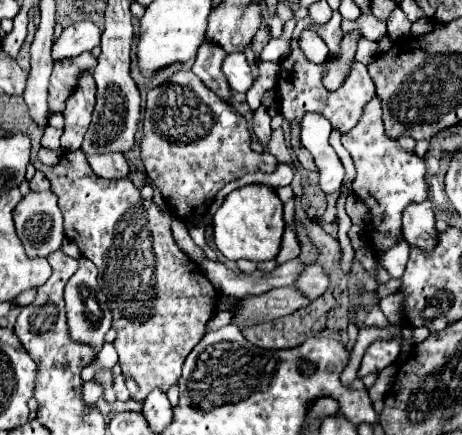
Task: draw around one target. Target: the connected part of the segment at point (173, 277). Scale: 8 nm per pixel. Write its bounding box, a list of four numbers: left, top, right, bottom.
[32,150,218,404]

